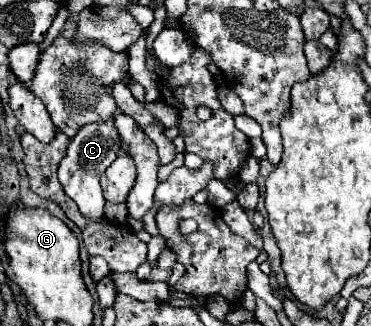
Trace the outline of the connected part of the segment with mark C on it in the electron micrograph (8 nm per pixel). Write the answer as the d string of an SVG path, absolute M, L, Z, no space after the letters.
M114 119L100 121L100 123L88 123L88 127L82 127L76 133L76 137L70 141L66 157L60 161L58 179L64 191L76 201L78 209L88 219L104 221L104 197L102 197L100 177L104 169L116 159L116 153L120 151L120 147L122 147L122 139L114 127Z

